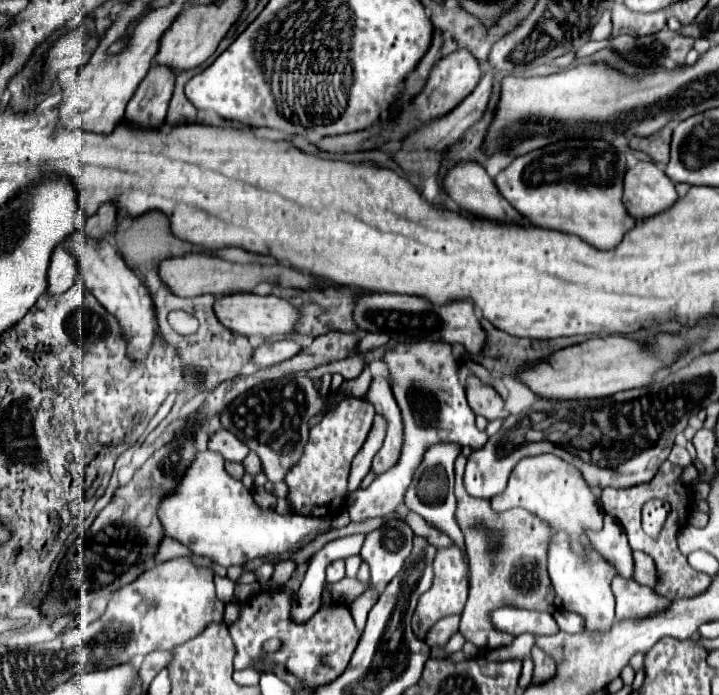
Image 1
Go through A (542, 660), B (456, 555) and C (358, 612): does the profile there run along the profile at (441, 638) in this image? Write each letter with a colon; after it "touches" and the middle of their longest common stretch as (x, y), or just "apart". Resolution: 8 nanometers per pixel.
A: apart
B: touches (440, 619)
C: apart

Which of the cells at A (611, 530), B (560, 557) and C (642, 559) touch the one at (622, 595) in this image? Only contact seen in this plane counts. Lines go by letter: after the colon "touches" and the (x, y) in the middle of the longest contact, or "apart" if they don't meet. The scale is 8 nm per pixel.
A: touches (624, 577)
B: touches (613, 595)
C: touches (643, 585)

